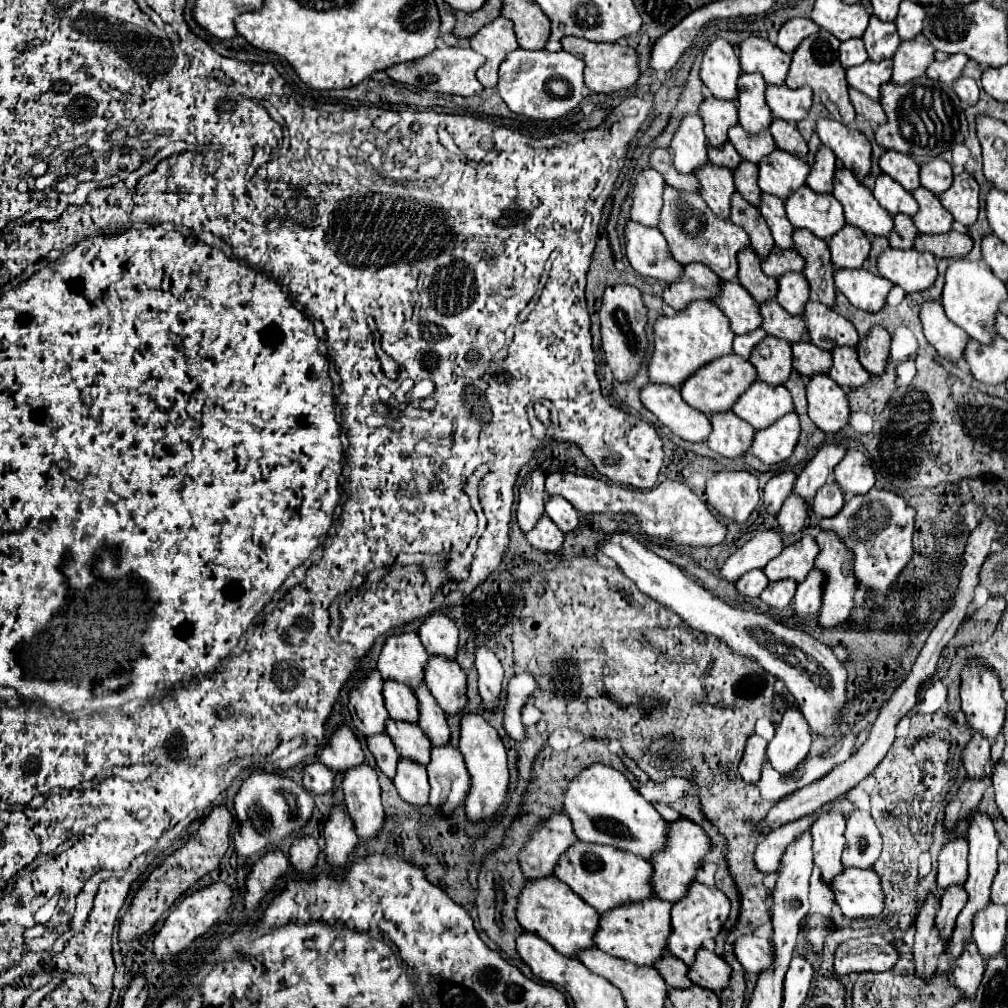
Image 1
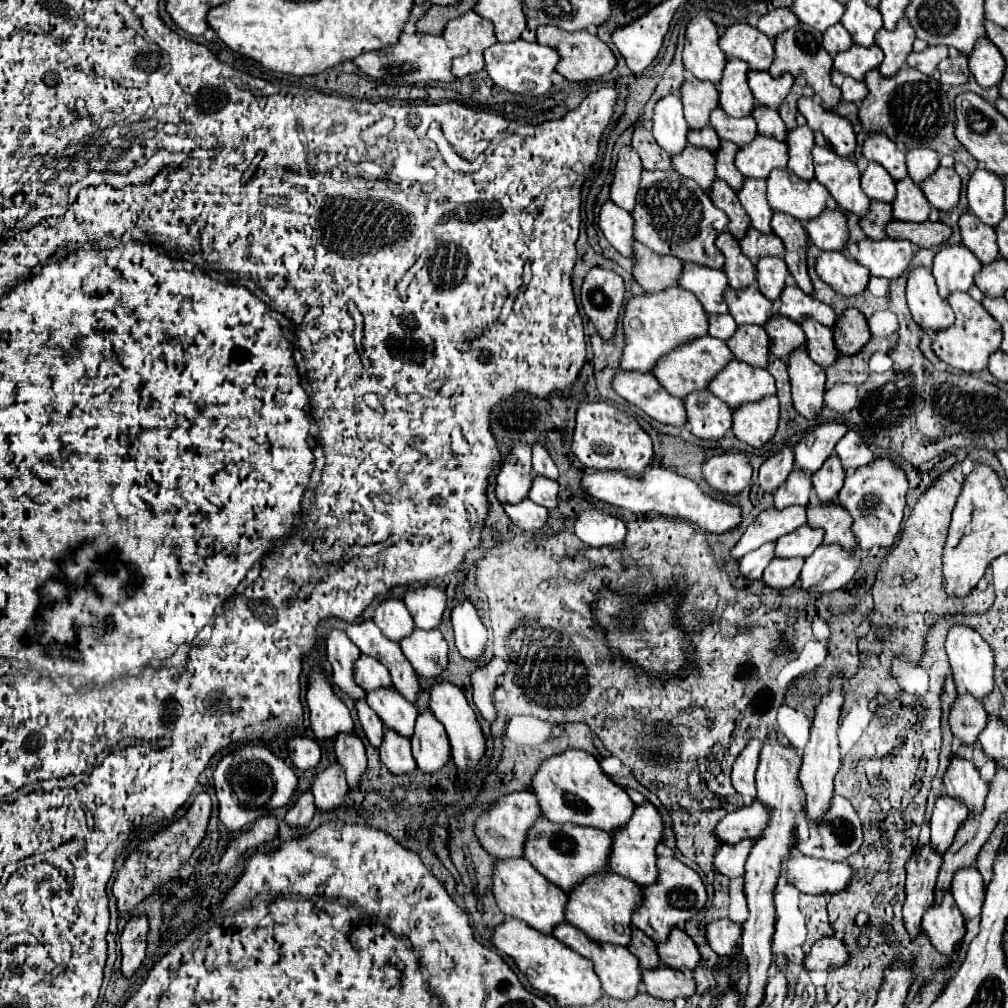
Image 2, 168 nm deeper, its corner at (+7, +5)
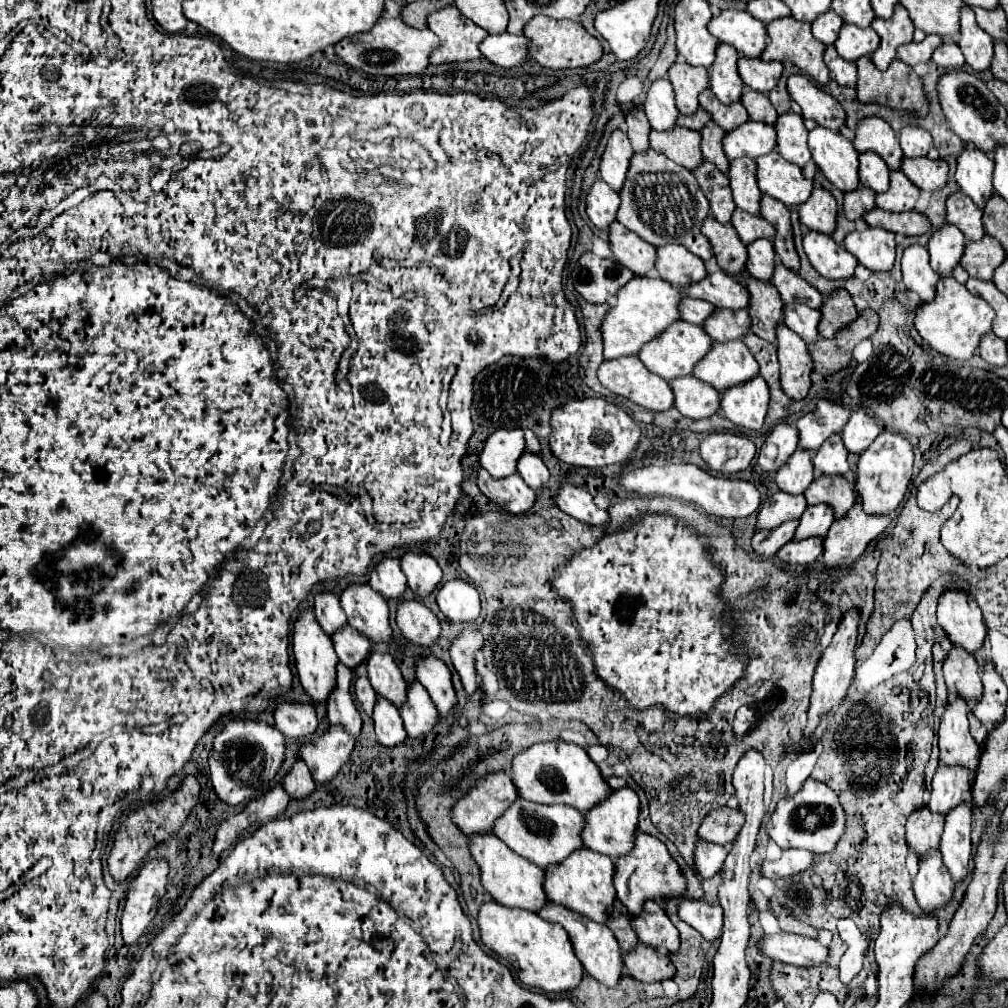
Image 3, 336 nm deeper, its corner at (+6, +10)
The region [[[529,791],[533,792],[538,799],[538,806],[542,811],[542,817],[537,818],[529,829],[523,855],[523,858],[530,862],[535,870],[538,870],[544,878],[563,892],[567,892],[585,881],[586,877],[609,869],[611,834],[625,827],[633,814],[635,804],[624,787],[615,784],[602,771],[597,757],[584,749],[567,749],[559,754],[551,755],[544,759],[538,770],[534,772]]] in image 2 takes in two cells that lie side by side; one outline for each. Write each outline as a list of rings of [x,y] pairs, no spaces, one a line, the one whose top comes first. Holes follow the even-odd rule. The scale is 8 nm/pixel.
[[[567,749],[559,754],[551,755],[541,762],[540,767],[534,772],[529,791],[533,792],[541,807],[542,817],[557,823],[573,823],[578,826],[588,826],[605,830],[612,834],[615,830],[625,827],[633,814],[635,804],[629,798],[624,787],[615,784],[609,776],[602,771],[599,759],[584,749]]]
[[[540,817],[534,821],[526,836],[523,858],[544,878],[563,892],[567,892],[585,881],[586,877],[609,869],[610,847],[612,847],[612,836],[605,830],[573,823],[557,823],[546,817]]]

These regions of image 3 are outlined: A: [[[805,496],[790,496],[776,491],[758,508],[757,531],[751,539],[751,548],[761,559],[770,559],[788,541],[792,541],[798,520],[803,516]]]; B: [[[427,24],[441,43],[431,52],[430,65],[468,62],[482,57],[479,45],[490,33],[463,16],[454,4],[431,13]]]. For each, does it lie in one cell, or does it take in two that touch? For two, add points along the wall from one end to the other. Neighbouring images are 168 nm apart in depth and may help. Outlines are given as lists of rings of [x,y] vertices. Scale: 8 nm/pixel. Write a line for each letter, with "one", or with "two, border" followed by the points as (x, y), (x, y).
A: two, border (797, 521), (787, 520), (768, 530), (757, 530)
B: one

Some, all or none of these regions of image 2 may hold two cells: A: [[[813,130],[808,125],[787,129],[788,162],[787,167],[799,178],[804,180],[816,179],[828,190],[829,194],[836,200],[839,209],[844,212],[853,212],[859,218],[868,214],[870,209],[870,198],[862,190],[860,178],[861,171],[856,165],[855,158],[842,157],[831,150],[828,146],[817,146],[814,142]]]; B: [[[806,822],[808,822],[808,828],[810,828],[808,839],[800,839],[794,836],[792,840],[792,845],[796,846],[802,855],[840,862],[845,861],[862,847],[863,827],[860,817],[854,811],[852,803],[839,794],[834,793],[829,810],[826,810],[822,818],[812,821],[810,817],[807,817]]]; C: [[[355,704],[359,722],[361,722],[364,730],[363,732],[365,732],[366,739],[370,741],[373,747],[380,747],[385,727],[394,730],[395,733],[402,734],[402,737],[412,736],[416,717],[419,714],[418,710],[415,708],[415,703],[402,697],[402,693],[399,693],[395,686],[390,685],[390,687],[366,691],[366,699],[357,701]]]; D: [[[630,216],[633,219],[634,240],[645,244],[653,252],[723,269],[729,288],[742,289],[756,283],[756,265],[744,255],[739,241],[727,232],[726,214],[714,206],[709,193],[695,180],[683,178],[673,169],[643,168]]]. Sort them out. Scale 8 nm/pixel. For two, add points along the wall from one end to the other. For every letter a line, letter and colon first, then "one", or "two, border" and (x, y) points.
A: two, border (814, 144), (810, 151), (815, 178)
B: one
C: two, border (364, 699), (374, 713), (384, 727)
D: two, border (726, 231), (724, 230), (713, 242), (723, 256), (723, 268)

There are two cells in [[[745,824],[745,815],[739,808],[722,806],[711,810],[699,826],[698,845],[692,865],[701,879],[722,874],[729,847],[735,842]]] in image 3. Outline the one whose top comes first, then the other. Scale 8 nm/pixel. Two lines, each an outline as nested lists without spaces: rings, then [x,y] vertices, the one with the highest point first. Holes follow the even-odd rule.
[[[722,806],[711,810],[699,826],[700,840],[731,847],[745,824],[745,815],[739,808]]]
[[[700,840],[696,845],[694,854],[694,864],[692,865],[697,876],[701,879],[722,874],[729,847]]]

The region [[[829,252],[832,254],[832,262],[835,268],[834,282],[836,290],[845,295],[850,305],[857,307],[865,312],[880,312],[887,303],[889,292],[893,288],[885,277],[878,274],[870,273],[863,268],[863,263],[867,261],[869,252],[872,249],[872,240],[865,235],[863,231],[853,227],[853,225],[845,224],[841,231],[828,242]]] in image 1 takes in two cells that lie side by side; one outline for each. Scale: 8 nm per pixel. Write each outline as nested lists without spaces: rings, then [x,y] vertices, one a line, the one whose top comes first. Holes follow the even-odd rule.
[[[845,224],[828,242],[835,270],[862,269],[872,249],[872,240],[863,231]]]
[[[839,269],[834,272],[836,290],[845,295],[850,305],[865,312],[880,312],[893,288],[885,277],[862,269]]]

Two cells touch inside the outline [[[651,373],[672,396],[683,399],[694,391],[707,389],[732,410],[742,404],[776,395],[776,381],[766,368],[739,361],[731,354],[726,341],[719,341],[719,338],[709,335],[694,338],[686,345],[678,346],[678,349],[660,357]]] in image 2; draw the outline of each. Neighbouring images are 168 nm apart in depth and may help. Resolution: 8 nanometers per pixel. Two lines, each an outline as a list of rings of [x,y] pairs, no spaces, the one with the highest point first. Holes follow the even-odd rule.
[[[709,335],[694,338],[686,345],[678,346],[678,349],[671,350],[668,354],[660,357],[651,371],[652,375],[660,382],[661,386],[677,398],[683,399],[688,394],[698,390],[708,389],[710,381],[726,364],[734,358],[726,341],[719,341]]]
[[[732,358],[710,381],[708,389],[732,410],[776,395],[776,381],[766,368]]]

